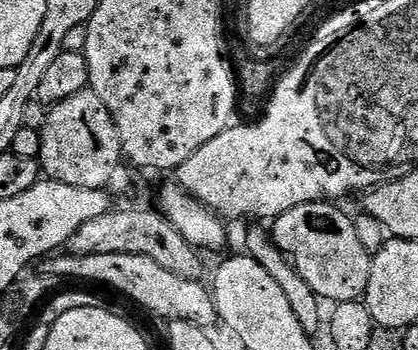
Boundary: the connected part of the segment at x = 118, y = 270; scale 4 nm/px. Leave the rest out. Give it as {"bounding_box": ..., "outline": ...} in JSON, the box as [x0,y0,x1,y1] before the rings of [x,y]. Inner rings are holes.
{"bounding_box":[45,253,219,329],"outline":[[[59,253],[48,258],[45,263],[48,275],[67,279],[80,279],[80,284],[100,283],[103,287],[112,287],[119,295],[124,295],[131,303],[136,303],[143,311],[163,319],[167,323],[173,321],[189,321],[204,329],[211,329],[219,323],[219,314],[215,308],[215,296],[212,288],[199,279],[181,277],[177,273],[169,273],[157,261],[149,257],[137,257],[137,253],[97,253],[96,255],[73,255]]]}

